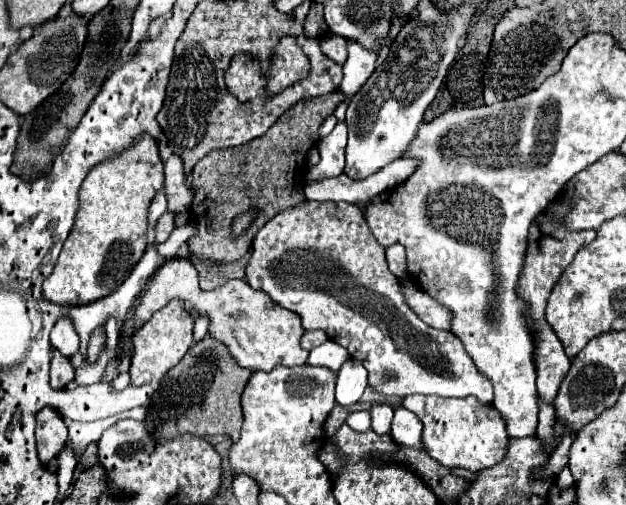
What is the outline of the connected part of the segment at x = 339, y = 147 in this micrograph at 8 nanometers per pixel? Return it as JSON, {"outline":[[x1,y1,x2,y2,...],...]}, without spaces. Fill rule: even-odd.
{"outline":[[340,122,332,134,328,134,320,144,320,164,308,170,308,180,322,180,340,176,344,172,344,148,346,148,346,124]]}

